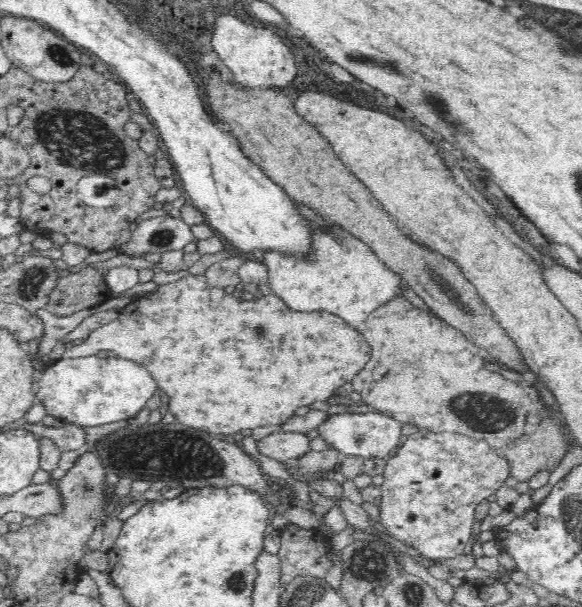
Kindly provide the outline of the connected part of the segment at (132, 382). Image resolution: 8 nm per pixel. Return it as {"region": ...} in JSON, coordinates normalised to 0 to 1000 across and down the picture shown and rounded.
{"region":[[[174,585],[89,595],[67,618],[69,623],[58,626],[60,646],[55,666],[72,671],[72,677],[82,685],[93,685],[112,695],[132,695],[144,703],[168,703],[186,697],[201,699],[222,687],[230,687],[261,654],[265,639],[270,636],[258,614],[241,600],[199,588],[175,590]]]}

